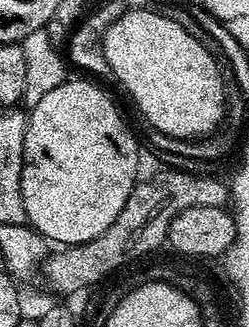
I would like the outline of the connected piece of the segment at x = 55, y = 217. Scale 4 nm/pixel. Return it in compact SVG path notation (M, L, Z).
M67 79L60 87L48 91L48 95L44 95L44 99L40 99L40 103L36 103L29 110L26 122L26 138L22 156L22 198L24 199L26 220L37 233L46 238L47 242L59 241L57 244L62 247L83 245L104 235L108 231L108 227L112 227L112 223L116 223L116 215L120 215L120 211L124 211L124 203L128 203L128 195L133 191L140 177L138 174L138 141L134 138L133 131L126 126L126 121L122 118L121 111L114 106L113 99L100 86L93 85L93 83L98 83L90 79L82 80L86 81Z

